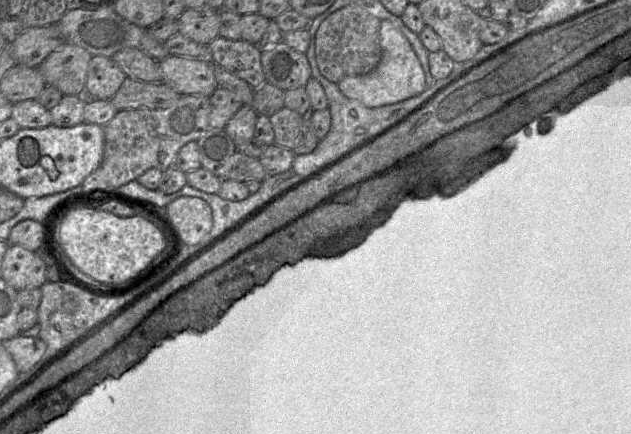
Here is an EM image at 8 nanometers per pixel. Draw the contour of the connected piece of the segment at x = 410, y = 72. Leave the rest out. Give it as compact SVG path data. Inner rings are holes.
M381 21L379 28L381 60L369 73L349 76L337 85L348 98L358 100L367 107L394 104L425 90L425 75L417 55L405 35L391 22Z

